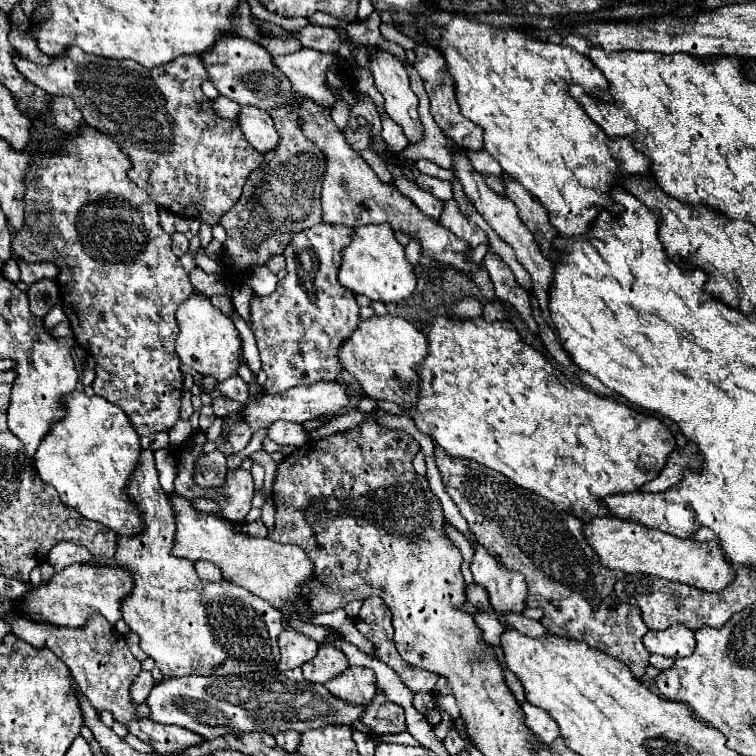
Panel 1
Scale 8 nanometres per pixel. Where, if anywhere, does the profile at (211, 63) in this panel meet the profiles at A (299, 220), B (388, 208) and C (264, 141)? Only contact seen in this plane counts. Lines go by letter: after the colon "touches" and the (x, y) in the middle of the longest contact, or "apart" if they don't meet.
A: touches (276, 108)
B: touches (288, 99)
C: touches (257, 107)

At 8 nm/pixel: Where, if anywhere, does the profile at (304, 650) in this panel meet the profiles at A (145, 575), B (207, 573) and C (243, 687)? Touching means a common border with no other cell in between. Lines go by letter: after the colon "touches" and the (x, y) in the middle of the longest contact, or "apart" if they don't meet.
A: touches (279, 647)
B: apart
C: touches (289, 669)

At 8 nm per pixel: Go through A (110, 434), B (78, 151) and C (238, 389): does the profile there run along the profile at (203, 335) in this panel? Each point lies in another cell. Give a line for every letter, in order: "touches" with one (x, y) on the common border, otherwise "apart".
A: apart
B: touches (178, 329)
C: touches (227, 378)

